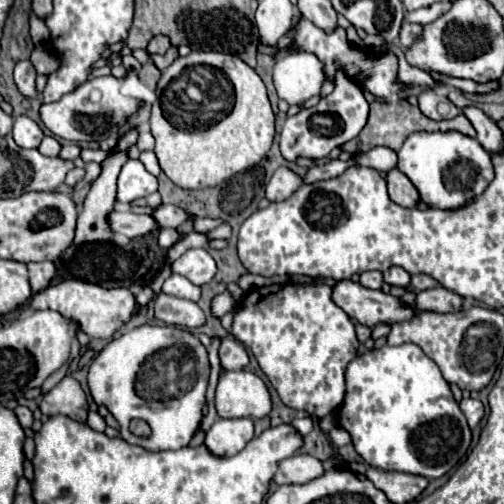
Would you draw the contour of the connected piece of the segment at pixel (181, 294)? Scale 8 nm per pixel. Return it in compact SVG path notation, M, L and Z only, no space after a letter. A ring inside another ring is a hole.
M172 274L164 286L162 286L162 292L170 294L170 296L176 296L176 298L186 298L186 300L192 300L196 302L200 298L200 288L196 284L192 284L188 278L180 276L180 274Z

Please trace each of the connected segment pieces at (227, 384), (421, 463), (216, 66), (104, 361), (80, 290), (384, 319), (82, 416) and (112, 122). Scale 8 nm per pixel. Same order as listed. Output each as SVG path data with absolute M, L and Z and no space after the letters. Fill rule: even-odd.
M248 370L226 372L218 380L214 404L220 418L266 418L272 412L266 384Z
M416 344L382 346L380 350L370 350L358 356L346 368L346 396L338 414L340 426L344 426L354 442L356 452L366 464L380 470L396 470L408 474L420 474L430 478L440 478L458 466L470 446L470 428L458 402L454 400L448 382L434 360L430 360Z
M190 52L188 56L176 58L160 76L156 96L158 100L152 104L150 116L150 132L156 140L154 154L160 162L162 172L184 190L200 190L218 186L224 180L230 180L234 174L256 166L272 146L274 140L274 112L270 108L270 100L266 96L266 86L262 78L242 62L238 56L224 52ZM176 78L190 78L194 86L202 92L202 100L194 102L186 94L188 82L174 82Z
M142 324L138 328L132 328L124 332L122 336L108 342L92 360L88 368L88 390L98 406L106 406L108 412L118 420L122 438L134 446L140 446L148 452L162 452L162 450L180 450L188 446L196 430L200 428L200 422L204 418L204 396L208 388L208 376L210 376L210 362L208 362L208 350L202 346L202 342L178 328L178 326L158 326L158 324ZM130 418L142 418L150 424L152 436L150 438L138 438L130 432Z
M64 280L56 286L48 286L46 290L32 296L32 310L56 310L64 318L76 322L84 334L90 338L110 338L124 322L128 322L134 314L134 294L128 288L100 288L90 282L80 280Z
M340 280L334 286L334 302L356 322L374 328L378 324L410 322L416 318L416 306L404 304L400 298L382 290L368 290L352 280Z
M64 376L40 402L40 410L44 416L64 414L76 422L86 422L88 404L82 388L70 376Z
M100 76L94 80L86 80L82 86L78 86L74 92L66 94L58 102L42 104L40 118L42 122L46 122L46 128L54 136L70 140L70 142L98 142L108 136L118 136L118 128L140 106L140 100L122 96L120 86L122 86L122 80L114 76Z

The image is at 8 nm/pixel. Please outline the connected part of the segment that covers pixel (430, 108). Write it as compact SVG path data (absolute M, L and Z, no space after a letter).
M430 88L422 90L420 96L418 96L418 106L420 106L422 114L428 116L428 118L432 118L432 120L442 120L440 112L438 112L438 104L440 104L440 102L450 102L450 100L448 100L446 96L436 94L436 92L430 90Z

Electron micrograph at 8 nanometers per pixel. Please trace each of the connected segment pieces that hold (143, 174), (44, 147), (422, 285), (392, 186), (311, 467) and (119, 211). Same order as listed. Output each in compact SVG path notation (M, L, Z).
M128 160L118 176L118 202L132 202L158 190L158 180L140 160Z
M46 136L46 138L42 140L42 144L40 144L38 150L40 150L44 156L58 156L60 150L62 150L62 146L60 146L60 142L58 142L54 136Z
M416 274L411 276L410 284L417 291L423 291L435 287L438 282L436 282L436 280L434 280L431 276L428 276L426 274Z
M392 168L386 174L386 184L388 184L388 194L392 198L392 202L396 202L398 206L404 208L414 208L418 204L418 192L412 186L412 182L408 180L406 174L402 174L398 168Z
M294 454L290 458L284 458L284 462L280 462L274 474L274 482L276 484L306 484L318 478L322 472L324 472L324 466L314 456Z
M116 208L110 214L110 226L114 230L113 242L124 245L136 236L144 236L148 232L160 232L162 226L150 214L134 214L128 208Z

